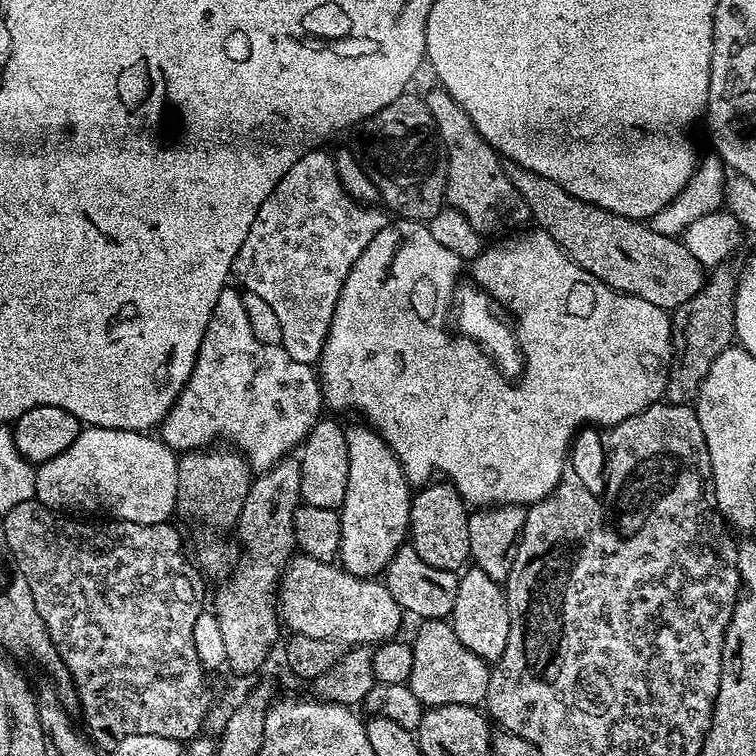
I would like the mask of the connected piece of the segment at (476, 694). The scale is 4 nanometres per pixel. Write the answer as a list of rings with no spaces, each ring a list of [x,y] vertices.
[[[447,619],[425,620],[419,625],[416,637],[410,640],[412,645],[412,665],[407,678],[408,689],[420,700],[421,705],[470,704],[480,706],[485,703],[488,694],[489,661],[478,658],[454,634]]]

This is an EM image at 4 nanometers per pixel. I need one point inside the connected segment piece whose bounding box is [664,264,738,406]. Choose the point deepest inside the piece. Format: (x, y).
(710, 327)

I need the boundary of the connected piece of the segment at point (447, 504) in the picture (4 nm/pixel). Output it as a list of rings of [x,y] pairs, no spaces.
[[[451,486],[432,487],[421,487],[413,495],[408,515],[410,546],[424,562],[430,562],[430,566],[438,566],[438,570],[456,572],[469,563],[472,555],[470,530],[468,529],[470,512],[466,507],[464,497],[455,488]]]

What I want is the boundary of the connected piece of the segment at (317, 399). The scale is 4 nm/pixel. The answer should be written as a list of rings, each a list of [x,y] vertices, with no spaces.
[[[226,286],[218,294],[214,314],[204,331],[202,346],[194,362],[194,370],[184,384],[163,424],[159,425],[158,436],[169,448],[180,454],[207,449],[221,436],[229,440],[253,469],[267,470],[285,456],[295,453],[308,437],[308,431],[321,419],[322,393],[320,381],[313,365],[294,362],[280,344],[258,342],[246,314],[243,295]]]

